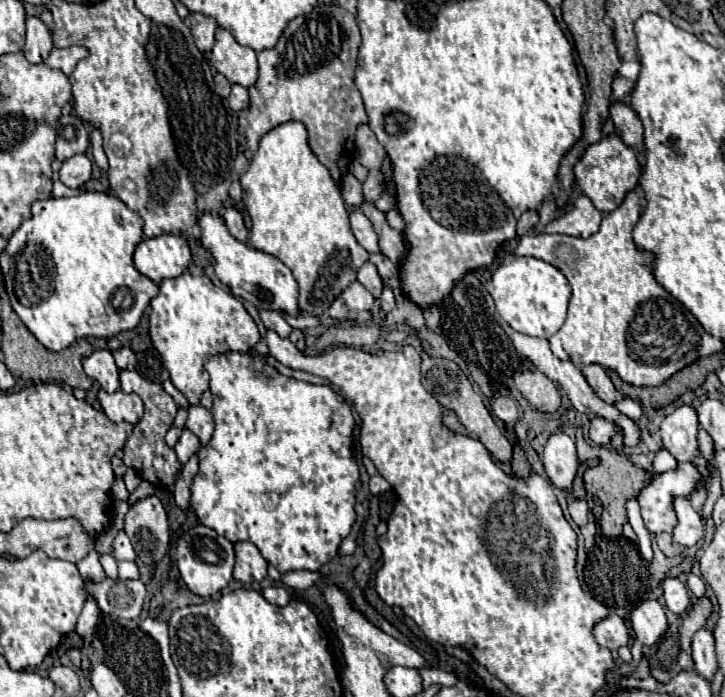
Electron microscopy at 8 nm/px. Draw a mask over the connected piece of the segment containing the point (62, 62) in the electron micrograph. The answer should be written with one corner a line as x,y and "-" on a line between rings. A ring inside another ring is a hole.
76,44
70,48
52,48
52,52
46,58
46,64
48,64
48,68
70,74
72,68
78,64
78,60
82,60
86,56
88,56
88,48
82,44

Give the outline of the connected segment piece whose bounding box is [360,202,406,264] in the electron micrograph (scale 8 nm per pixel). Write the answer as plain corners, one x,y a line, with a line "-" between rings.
364,202
364,204
360,206
360,210
362,210
364,216
372,222
374,232
376,232
378,238
380,238
380,250
382,250
382,254
384,254
388,260
392,260
394,264
398,264
400,256
406,252
406,244
404,244
402,232
390,228
388,222
386,222
384,212
378,212
378,208
374,208
374,204

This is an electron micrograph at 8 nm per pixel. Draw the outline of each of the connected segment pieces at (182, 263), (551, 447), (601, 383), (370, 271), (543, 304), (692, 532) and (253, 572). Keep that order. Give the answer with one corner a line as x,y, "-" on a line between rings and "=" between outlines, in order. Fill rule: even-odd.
172,234
146,238
134,252
134,266
154,284
160,284
166,278
180,276
188,270
190,262
192,254
188,242
182,236
=
552,434
544,446
544,468
558,488
570,490
574,474
578,470
578,456
574,440
564,434
=
590,364
590,366
582,368
582,374
584,374
584,378
588,380
588,384
592,386
592,390
594,390
606,404
614,404
614,402
618,402
618,400
624,398
624,396
614,388
612,380
608,378
608,374
604,372
602,366
=
366,262
360,270
358,270
358,282
374,296
378,298
382,294
382,280
380,280
380,274
376,270
374,264
=
514,256
508,262
500,264
492,276
492,298
500,318
508,322
516,332
526,336
544,340
554,336
566,320
570,294
572,290
566,276
552,264
538,258
=
674,496
672,500
674,514
676,514
676,526
672,530
672,538
676,544
682,542
700,542
704,536
704,522
702,516
690,506
686,496
=
238,542
234,548
236,548
234,578
238,582
252,584
268,576
268,562
262,558
260,550
252,542

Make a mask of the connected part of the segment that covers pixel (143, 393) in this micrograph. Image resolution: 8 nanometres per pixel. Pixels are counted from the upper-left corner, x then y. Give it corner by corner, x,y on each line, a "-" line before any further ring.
122,370
120,372
120,388
126,394
130,394
130,392
138,394
142,398
142,402
144,402
144,416
134,426
134,432
128,438
126,446
124,446
124,458
122,458
124,464
128,468
134,468
144,480
148,480
154,486
158,486
158,484
162,484
162,486
174,484
178,472
182,470
182,464
178,462
174,450
164,442
164,434
174,422
174,416
178,412
178,404
174,402
174,398
170,394
164,392
164,388
160,384
144,380
136,370

